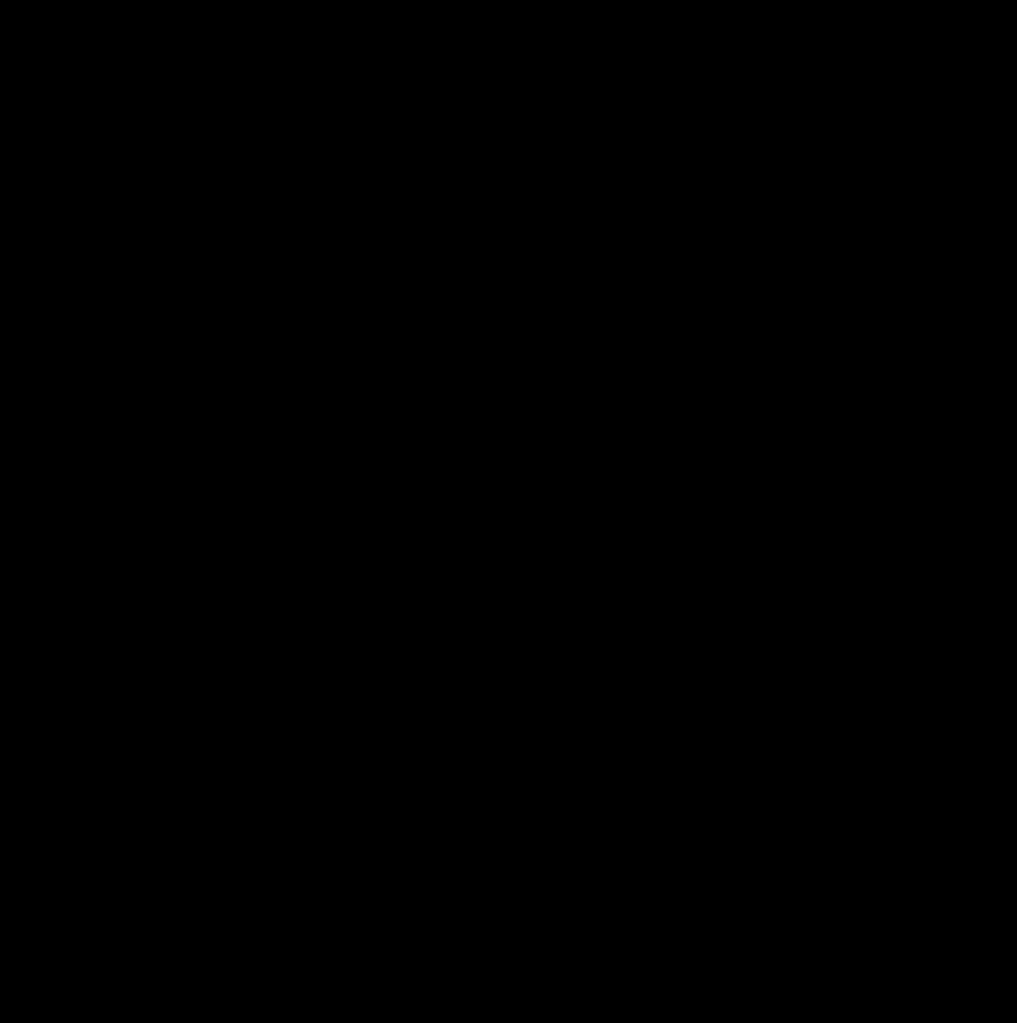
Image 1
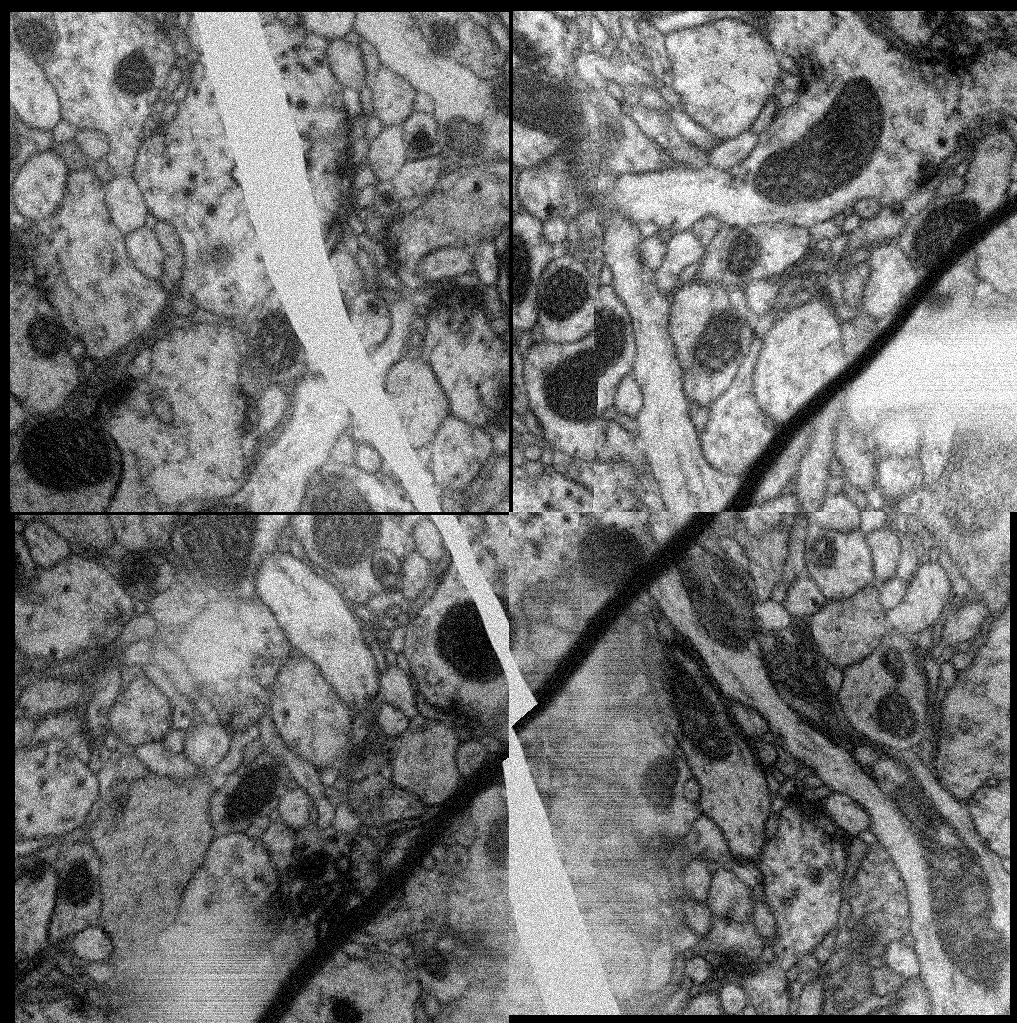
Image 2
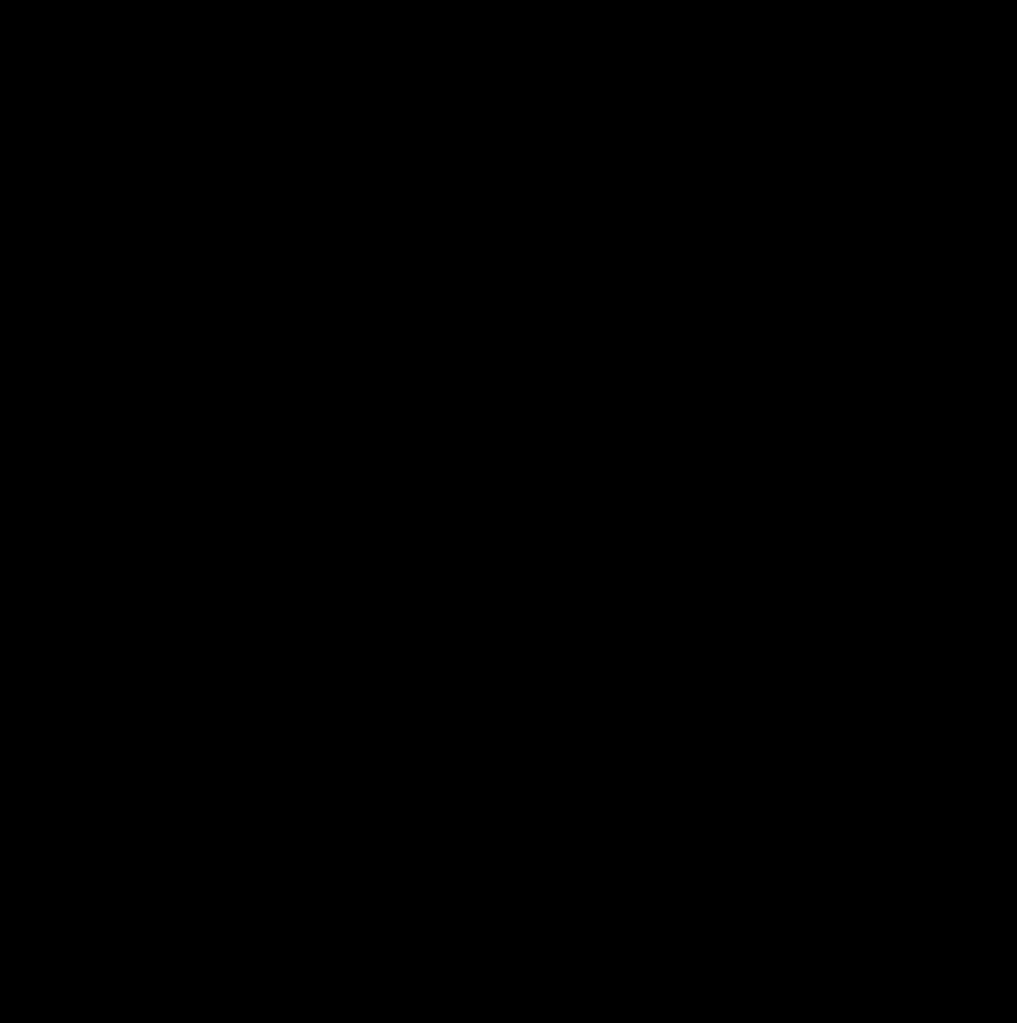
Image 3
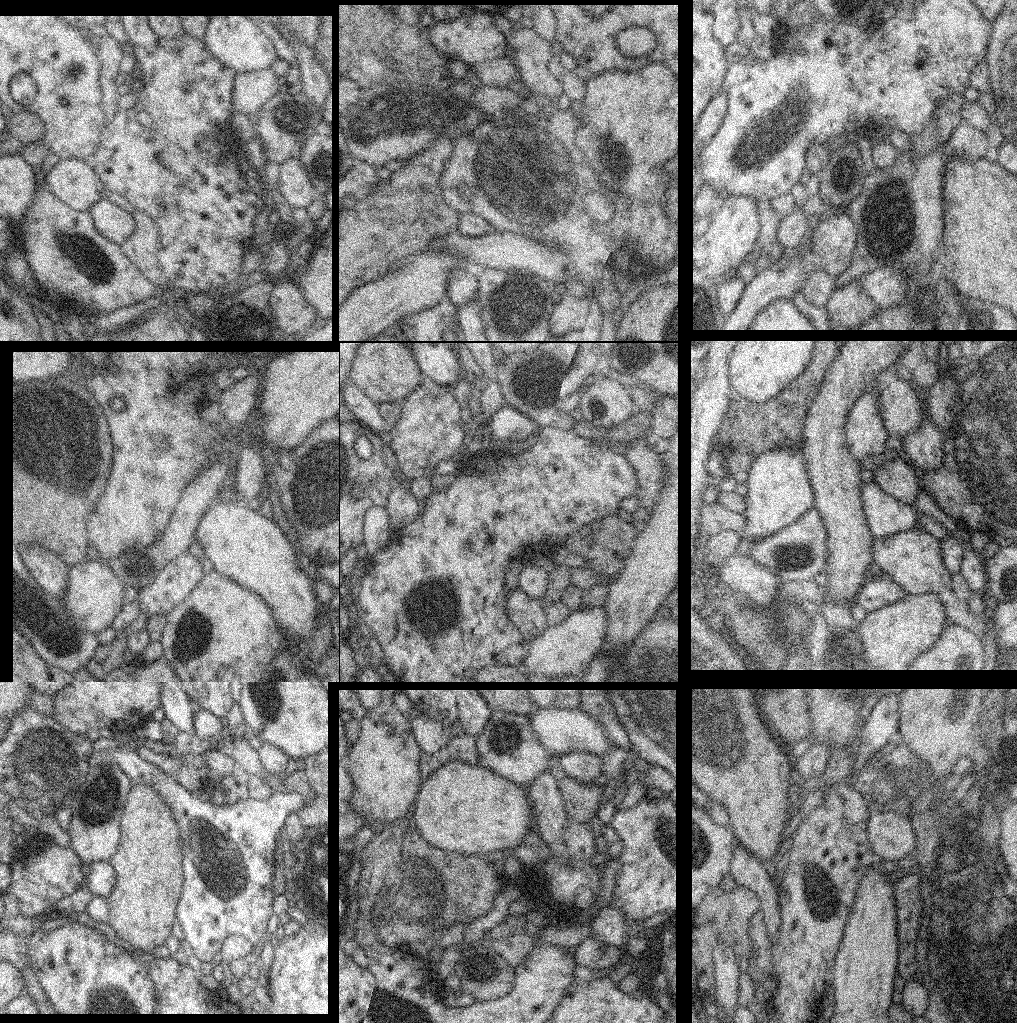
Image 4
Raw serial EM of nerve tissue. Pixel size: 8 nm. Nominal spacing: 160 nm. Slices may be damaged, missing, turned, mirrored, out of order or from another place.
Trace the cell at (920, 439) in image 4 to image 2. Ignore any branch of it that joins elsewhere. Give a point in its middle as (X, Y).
(897, 478)

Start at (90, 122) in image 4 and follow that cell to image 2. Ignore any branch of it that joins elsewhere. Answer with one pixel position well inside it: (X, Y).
(110, 65)

